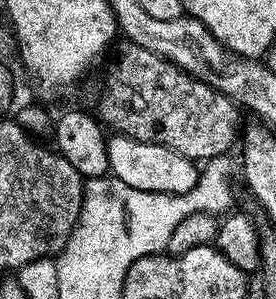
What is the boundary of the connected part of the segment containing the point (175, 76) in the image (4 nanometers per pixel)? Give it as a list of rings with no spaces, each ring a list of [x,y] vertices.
[[[127,43],[124,46],[124,51],[120,53],[115,59],[115,64],[107,71],[107,80],[103,83],[103,100],[99,103],[99,111],[97,110],[97,115],[100,120],[112,132],[118,133],[120,135],[128,135],[130,139],[135,139],[139,143],[152,143],[153,145],[161,145],[165,149],[169,149],[173,153],[177,153],[181,157],[192,161],[204,161],[211,157],[217,157],[218,154],[225,154],[230,152],[237,143],[237,140],[241,135],[241,127],[239,131],[239,111],[234,107],[232,96],[223,95],[217,89],[213,89],[209,84],[202,83],[200,79],[193,78],[189,73],[185,73],[177,65],[173,65],[169,61],[165,61],[165,57],[157,57],[157,53],[149,53],[149,49],[141,49],[141,45],[136,43]]]

